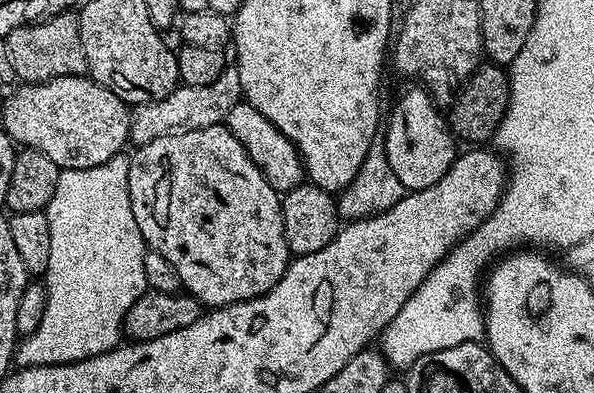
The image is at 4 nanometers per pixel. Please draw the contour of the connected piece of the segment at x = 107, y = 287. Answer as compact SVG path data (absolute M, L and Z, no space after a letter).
M125 154L114 155L104 165L88 169L67 167L59 170L56 193L52 193L52 201L44 208L48 229L52 233L52 253L44 273L46 308L37 329L17 344L16 363L19 368L75 363L119 346L121 339L118 338L123 338L127 313L148 290L145 271L148 248L132 213L129 172L130 159Z

